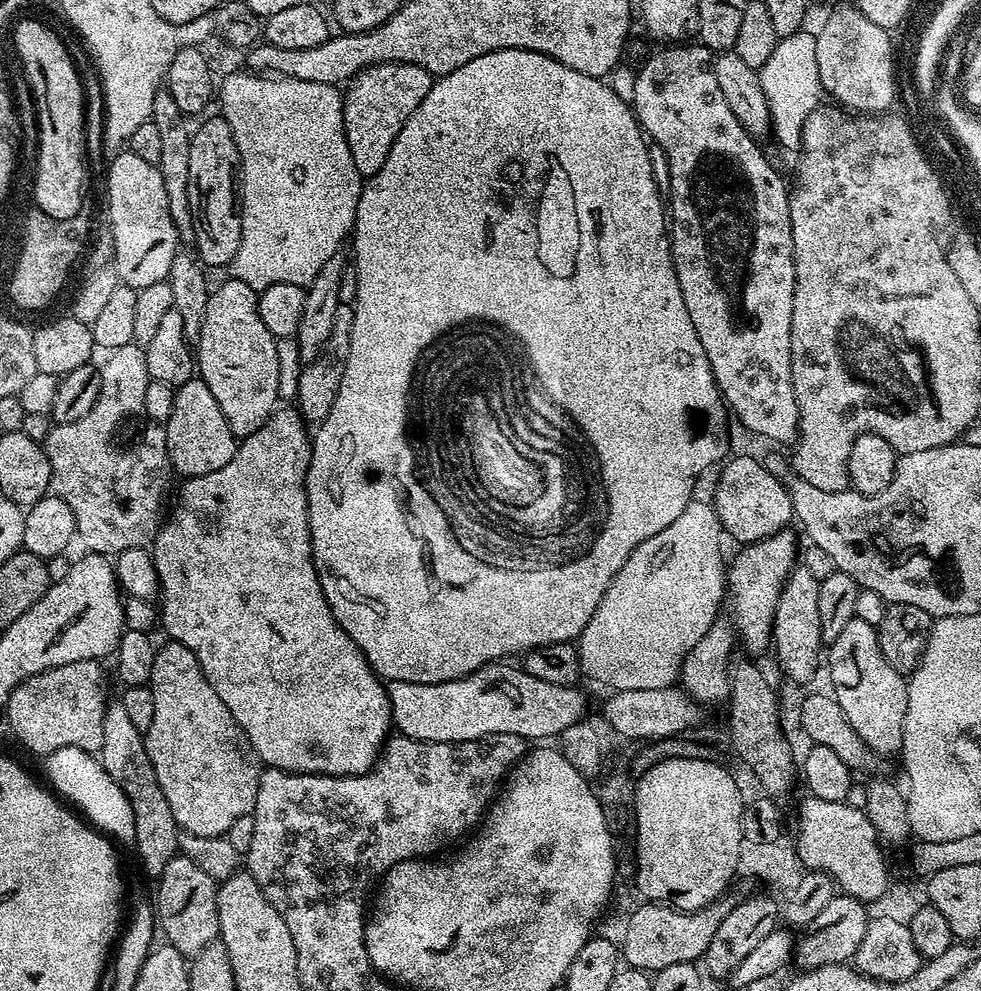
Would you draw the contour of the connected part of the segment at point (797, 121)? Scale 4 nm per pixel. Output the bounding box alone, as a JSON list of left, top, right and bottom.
[759,30,822,149]

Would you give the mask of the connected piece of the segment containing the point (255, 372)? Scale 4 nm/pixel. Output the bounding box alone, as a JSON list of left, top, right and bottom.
[194,278,278,438]

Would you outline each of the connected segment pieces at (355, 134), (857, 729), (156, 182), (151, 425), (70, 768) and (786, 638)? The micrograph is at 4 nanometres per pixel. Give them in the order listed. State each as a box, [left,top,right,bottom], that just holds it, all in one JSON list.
[[344,64,434,178],[826,619,908,757],[108,151,178,290],[42,344,173,558],[42,747,135,846],[772,566,822,680]]

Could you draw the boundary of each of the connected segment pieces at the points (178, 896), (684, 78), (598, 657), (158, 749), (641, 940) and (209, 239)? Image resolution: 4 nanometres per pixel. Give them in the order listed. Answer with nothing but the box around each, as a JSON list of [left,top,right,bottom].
[[154,854,219,958],[630,42,800,445],[578,502,726,690],[144,640,262,836],[622,898,733,974],[189,114,242,268]]

